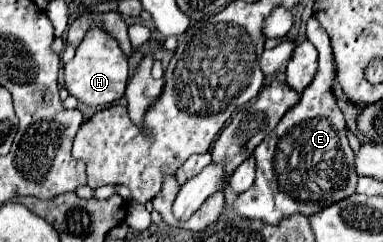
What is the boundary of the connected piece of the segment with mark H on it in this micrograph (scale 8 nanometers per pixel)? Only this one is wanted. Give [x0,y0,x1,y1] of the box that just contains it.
[65,23,127,107]

